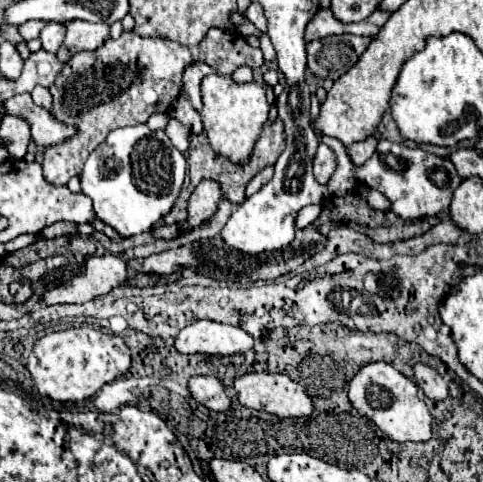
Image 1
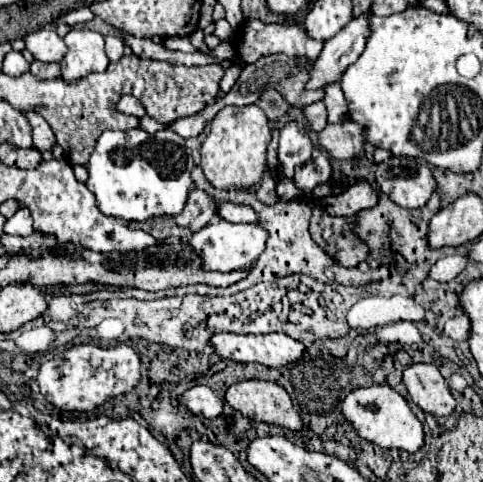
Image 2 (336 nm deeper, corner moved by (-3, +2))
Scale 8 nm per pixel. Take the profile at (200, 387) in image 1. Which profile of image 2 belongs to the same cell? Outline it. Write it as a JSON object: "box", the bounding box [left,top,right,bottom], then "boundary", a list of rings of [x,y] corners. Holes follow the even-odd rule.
{"box":[183,385,223,419],"boundary":[[[205,385],[187,389],[183,393],[183,403],[193,415],[201,415],[205,419],[215,419],[223,411],[223,401]]]}

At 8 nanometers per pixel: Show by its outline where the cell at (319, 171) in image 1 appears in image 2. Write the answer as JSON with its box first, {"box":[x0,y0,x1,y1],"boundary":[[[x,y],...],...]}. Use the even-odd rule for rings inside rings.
{"box":[293,149,331,193],"boundary":[[[315,149],[311,159],[305,165],[295,167],[295,175],[293,175],[295,187],[299,187],[305,193],[313,191],[321,183],[327,183],[329,179],[331,179],[329,157],[321,149]]]}

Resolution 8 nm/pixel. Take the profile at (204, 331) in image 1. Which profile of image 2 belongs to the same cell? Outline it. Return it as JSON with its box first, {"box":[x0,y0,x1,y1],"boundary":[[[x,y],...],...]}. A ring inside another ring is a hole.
{"box":[211,333,305,367],"boundary":[[[219,333],[213,335],[211,345],[223,359],[233,359],[239,363],[259,363],[265,367],[283,367],[301,359],[305,345],[291,339],[285,333],[269,335],[235,335]]]}

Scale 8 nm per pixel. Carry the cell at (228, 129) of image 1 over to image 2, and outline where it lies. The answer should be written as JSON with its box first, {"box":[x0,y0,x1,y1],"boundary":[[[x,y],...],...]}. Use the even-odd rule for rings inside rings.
{"box":[201,105,271,189],"boundary":[[[257,105],[223,107],[209,125],[209,135],[201,147],[201,169],[215,189],[251,189],[261,183],[267,169],[267,145],[271,141],[269,119]]]}

